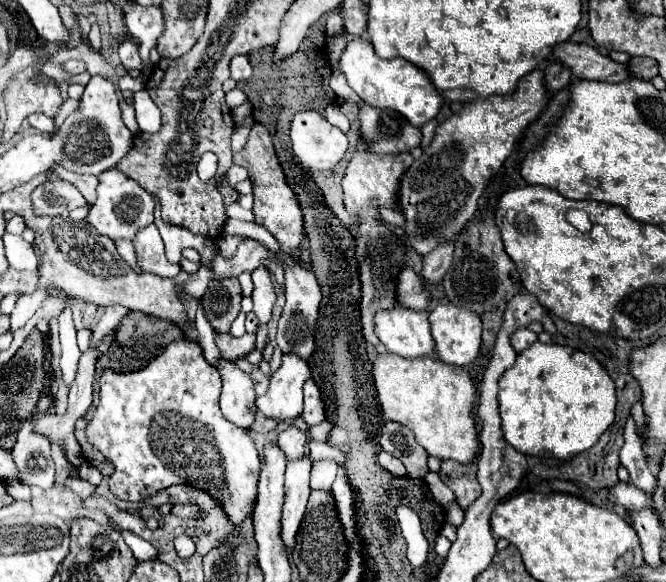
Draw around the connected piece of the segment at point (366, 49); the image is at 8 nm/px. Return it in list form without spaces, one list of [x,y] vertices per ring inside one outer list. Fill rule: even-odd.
[[[353,38],[347,48],[343,50],[339,62],[335,64],[337,70],[341,70],[347,78],[347,84],[359,94],[359,98],[375,108],[391,108],[401,112],[411,126],[423,126],[431,118],[437,116],[443,98],[435,92],[433,84],[429,82],[427,74],[417,70],[417,66],[411,66],[411,62],[393,58],[383,60],[375,54],[373,44],[367,38]]]

